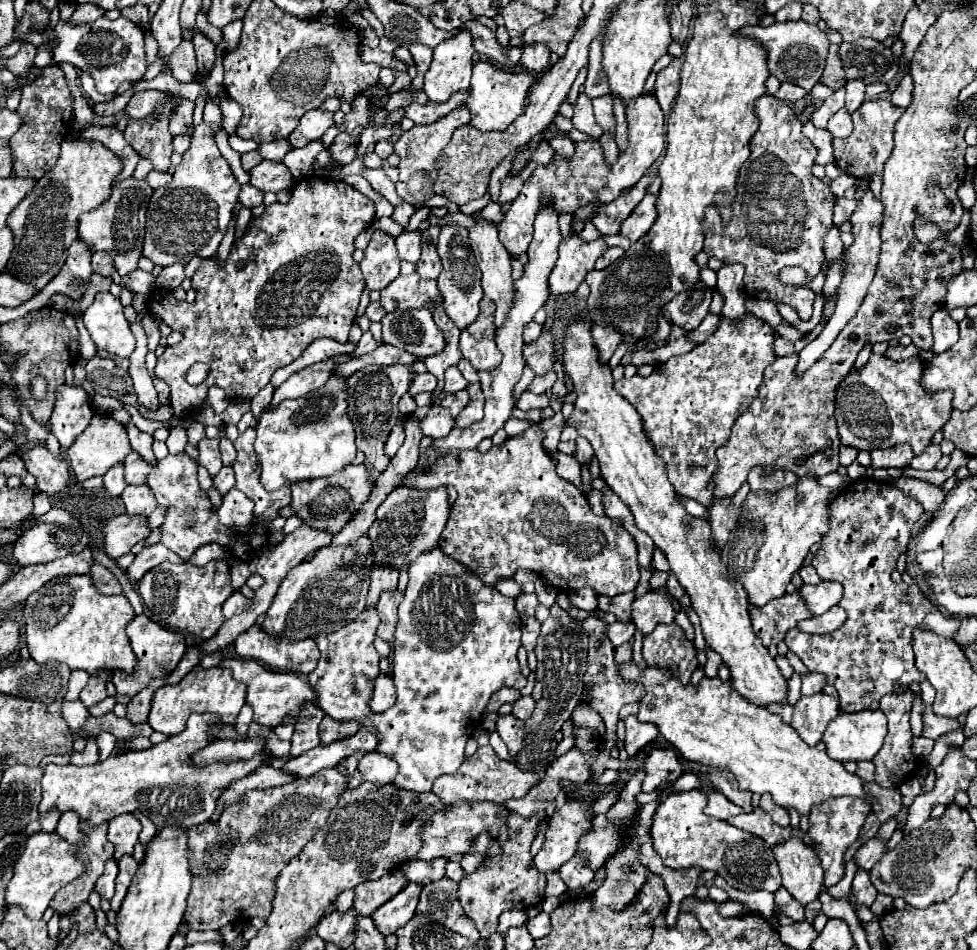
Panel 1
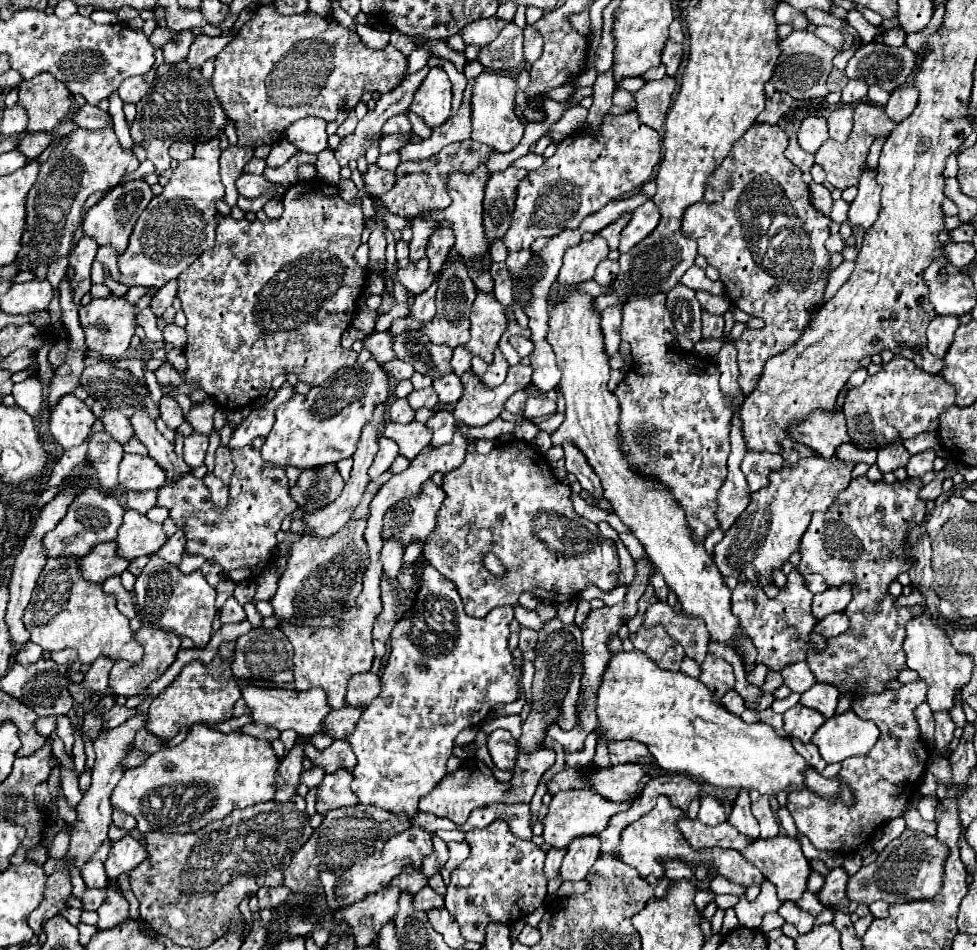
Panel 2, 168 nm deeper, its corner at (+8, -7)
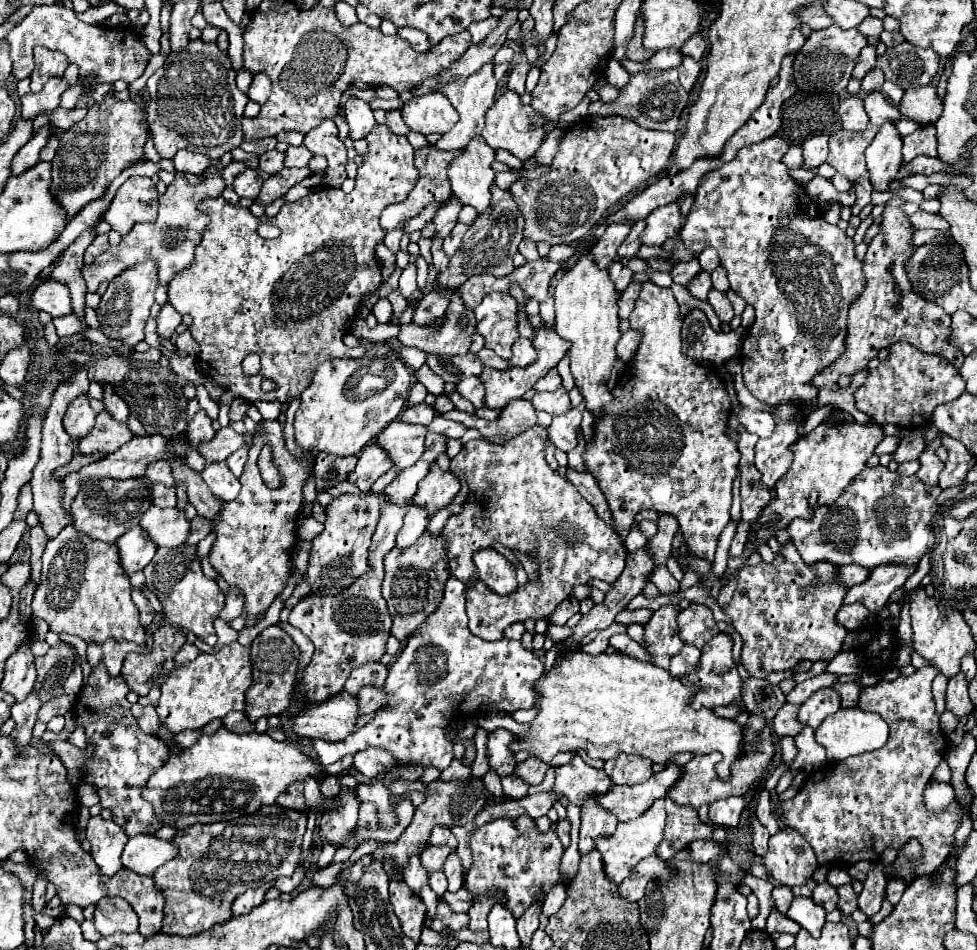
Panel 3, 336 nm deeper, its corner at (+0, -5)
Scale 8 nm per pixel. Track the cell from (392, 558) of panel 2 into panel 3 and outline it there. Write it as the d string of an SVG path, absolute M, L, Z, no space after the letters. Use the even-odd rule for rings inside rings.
M412 507L412 509L406 513L406 517L404 517L402 529L398 531L396 545L398 545L400 549L410 547L410 545L424 533L426 525L428 525L428 515L426 515L426 511L422 511L420 507Z

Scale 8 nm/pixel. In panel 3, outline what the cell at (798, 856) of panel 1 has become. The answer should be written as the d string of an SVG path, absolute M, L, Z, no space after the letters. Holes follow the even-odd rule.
M782 827L770 837L768 851L760 857L760 863L784 887L804 887L818 867L810 843L790 827Z

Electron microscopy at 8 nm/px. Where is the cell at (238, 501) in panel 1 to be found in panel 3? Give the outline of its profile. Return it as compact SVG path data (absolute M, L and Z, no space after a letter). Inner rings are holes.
M226 463L206 465L202 479L210 487L210 491L224 501L232 501L240 493L240 481L232 475L232 471L228 469Z

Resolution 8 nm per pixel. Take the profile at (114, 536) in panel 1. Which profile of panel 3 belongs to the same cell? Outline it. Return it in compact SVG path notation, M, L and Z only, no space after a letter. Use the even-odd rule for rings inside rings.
M154 505L142 515L140 527L158 547L178 547L190 533L190 523L186 521L184 511L160 509Z

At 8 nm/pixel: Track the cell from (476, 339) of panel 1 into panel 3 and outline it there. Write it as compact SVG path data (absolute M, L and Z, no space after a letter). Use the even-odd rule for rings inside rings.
M492 293L482 299L474 309L476 313L476 331L484 337L486 347L492 349L498 357L512 357L512 343L518 339L518 305L508 293Z

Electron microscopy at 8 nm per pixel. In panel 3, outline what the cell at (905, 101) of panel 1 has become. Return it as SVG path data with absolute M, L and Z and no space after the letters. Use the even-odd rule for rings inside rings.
M934 85L914 87L908 89L898 105L900 113L912 119L918 125L930 125L934 123L942 113L942 99L936 95Z

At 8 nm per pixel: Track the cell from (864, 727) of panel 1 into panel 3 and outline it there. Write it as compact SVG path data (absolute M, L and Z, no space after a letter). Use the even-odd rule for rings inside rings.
M852 707L852 709L838 709L834 715L824 719L822 725L814 731L814 735L816 735L816 741L826 749L828 761L830 763L840 763L846 757L862 755L866 751L876 751L882 745L886 745L888 725L880 715L860 711L860 707Z

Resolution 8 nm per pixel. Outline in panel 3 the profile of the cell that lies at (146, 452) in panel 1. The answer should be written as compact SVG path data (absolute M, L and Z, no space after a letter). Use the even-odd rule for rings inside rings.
M106 387L104 389L104 407L106 407L106 411L118 421L118 423L126 423L128 421L128 415L130 415L130 411L128 411L128 407L126 407L126 403L110 389L110 387Z

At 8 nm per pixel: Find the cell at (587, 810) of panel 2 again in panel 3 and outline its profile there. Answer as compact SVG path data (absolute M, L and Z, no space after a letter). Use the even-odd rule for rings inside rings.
M668 765L664 771L654 773L646 783L632 785L632 787L616 785L596 801L606 811L616 815L618 821L632 821L644 811L648 811L652 801L666 797L666 791L672 787L672 783L678 779L680 773L682 773L682 767Z

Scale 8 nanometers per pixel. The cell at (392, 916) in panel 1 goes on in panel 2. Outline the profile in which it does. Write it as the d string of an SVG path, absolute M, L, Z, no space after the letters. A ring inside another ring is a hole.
M424 887L418 895L414 895L414 905L420 911L430 911L430 909L440 909L444 907L444 897L440 897L434 889Z

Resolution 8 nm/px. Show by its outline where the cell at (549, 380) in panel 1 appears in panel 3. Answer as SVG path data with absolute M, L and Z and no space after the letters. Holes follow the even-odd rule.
M514 399L510 401L504 411L502 417L496 421L486 421L478 415L468 415L464 411L452 409L448 413L442 415L444 419L452 419L452 421L460 421L466 427L474 427L478 429L490 443L498 443L504 445L508 443L512 437L516 437L518 433L530 429L536 425L536 411L534 405L526 399Z

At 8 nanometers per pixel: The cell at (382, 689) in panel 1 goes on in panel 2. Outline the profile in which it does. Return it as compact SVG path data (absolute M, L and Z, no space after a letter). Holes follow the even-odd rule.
M360 673L348 681L346 703L348 705L370 705L380 693L380 677L374 673Z

